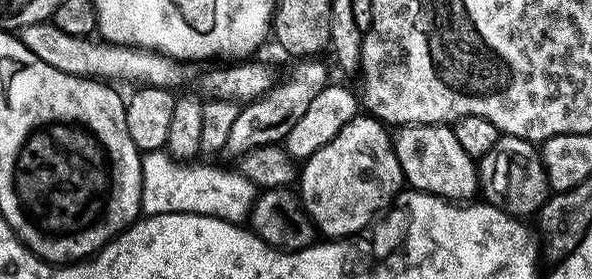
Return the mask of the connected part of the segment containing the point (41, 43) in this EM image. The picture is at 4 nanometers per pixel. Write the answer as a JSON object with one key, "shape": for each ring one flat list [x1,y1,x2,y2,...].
{"shape":[[53,22,33,23,21,28,20,38,24,46,32,49,40,61,48,61,52,69,60,69,69,75,80,75,97,79,99,81,115,81,123,79,130,85,145,85,147,87,177,88,177,83,185,79,193,80,196,71,193,66,185,62,171,59,168,55,162,55,158,51,145,51,143,47,124,47,116,43,97,41,90,37,72,37,60,29,54,27]]}

